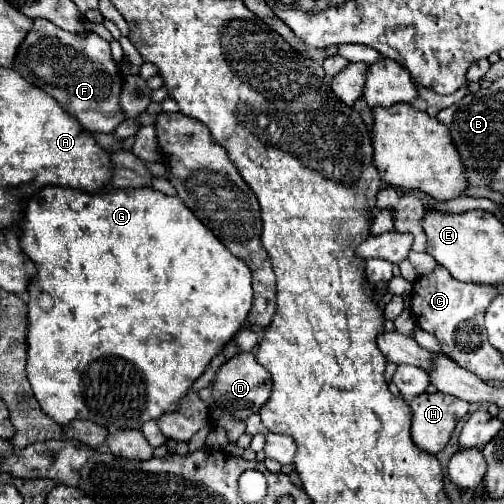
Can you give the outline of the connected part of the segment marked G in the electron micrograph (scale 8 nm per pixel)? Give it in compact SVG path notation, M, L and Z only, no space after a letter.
M46 186L46 200L34 195L26 204L20 244L26 256L38 268L36 276L28 282L28 380L40 408L58 424L68 424L74 418L92 420L104 428L140 428L146 420L156 420L164 412L170 412L174 404L188 392L192 382L204 372L216 352L246 324L246 316L252 308L252 282L250 268L242 264L220 240L182 204L178 196L166 196L148 186L144 188L104 188L98 192Z

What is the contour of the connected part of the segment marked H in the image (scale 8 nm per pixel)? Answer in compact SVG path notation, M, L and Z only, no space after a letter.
M424 392L412 398L410 408L414 444L424 452L436 454L448 444L456 422L468 414L470 404L440 392Z

